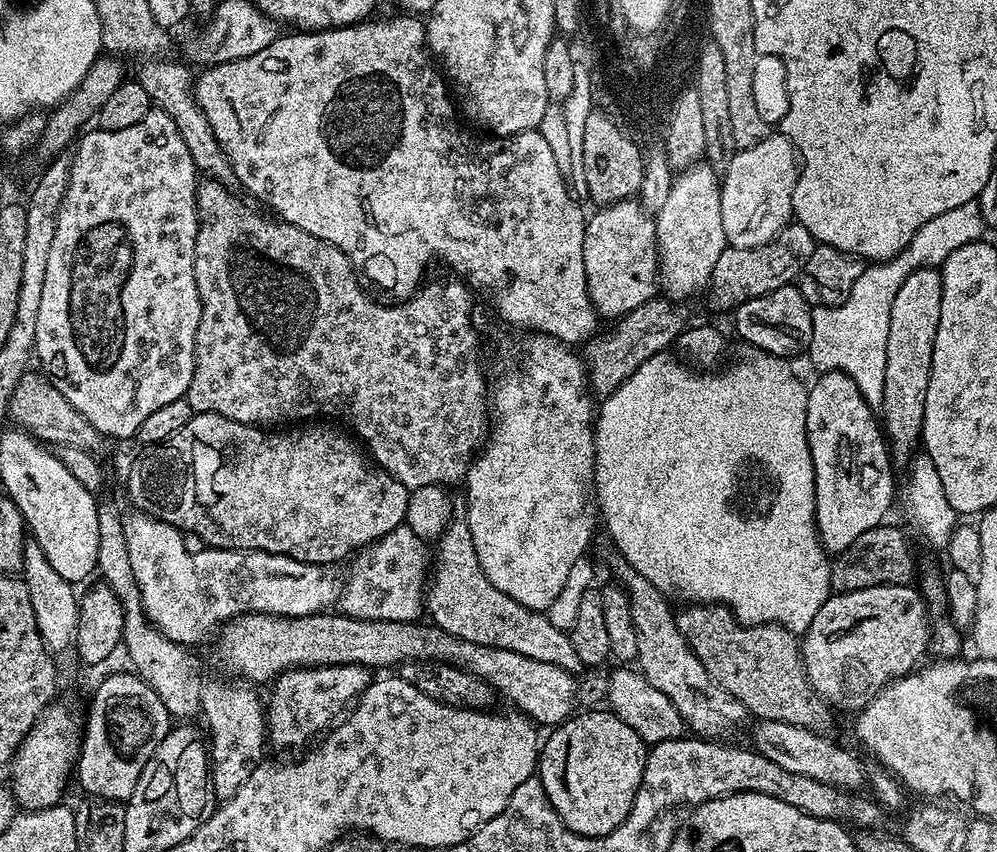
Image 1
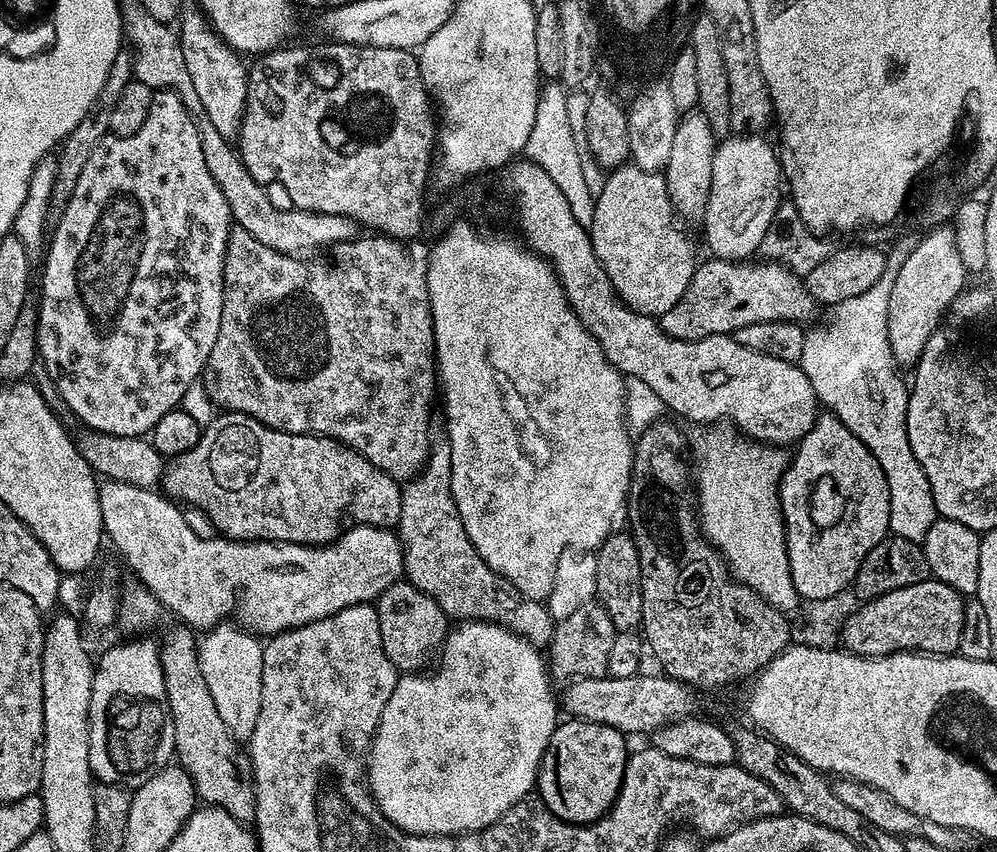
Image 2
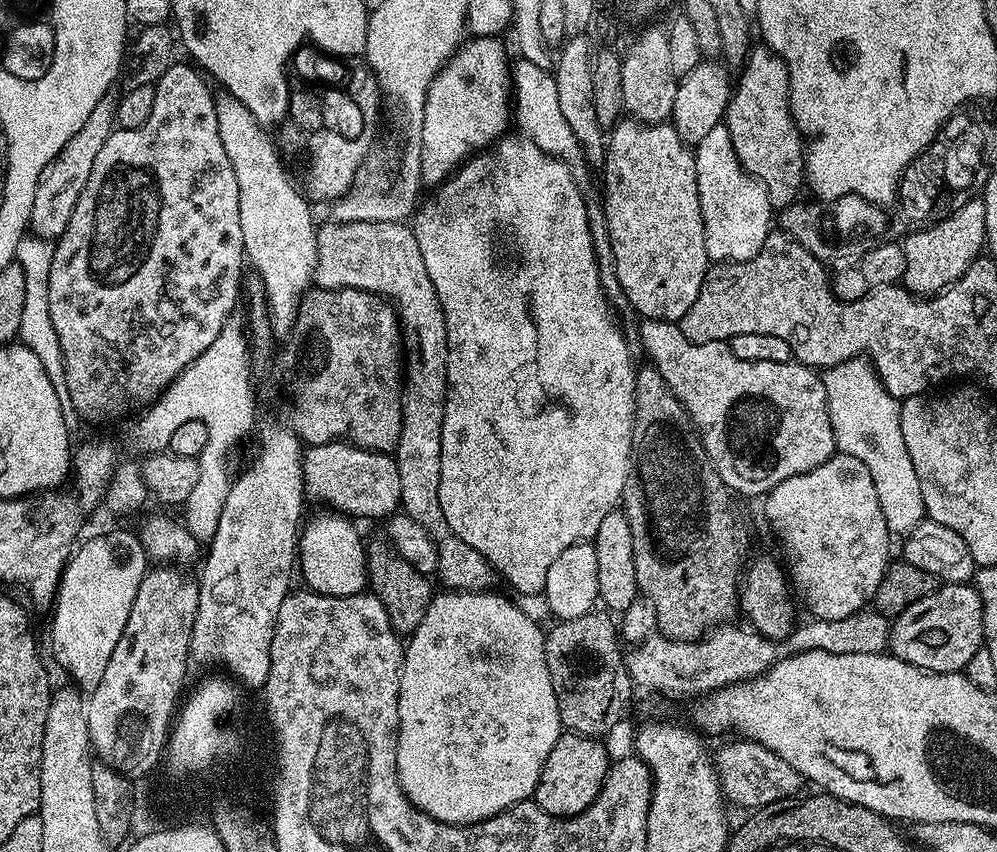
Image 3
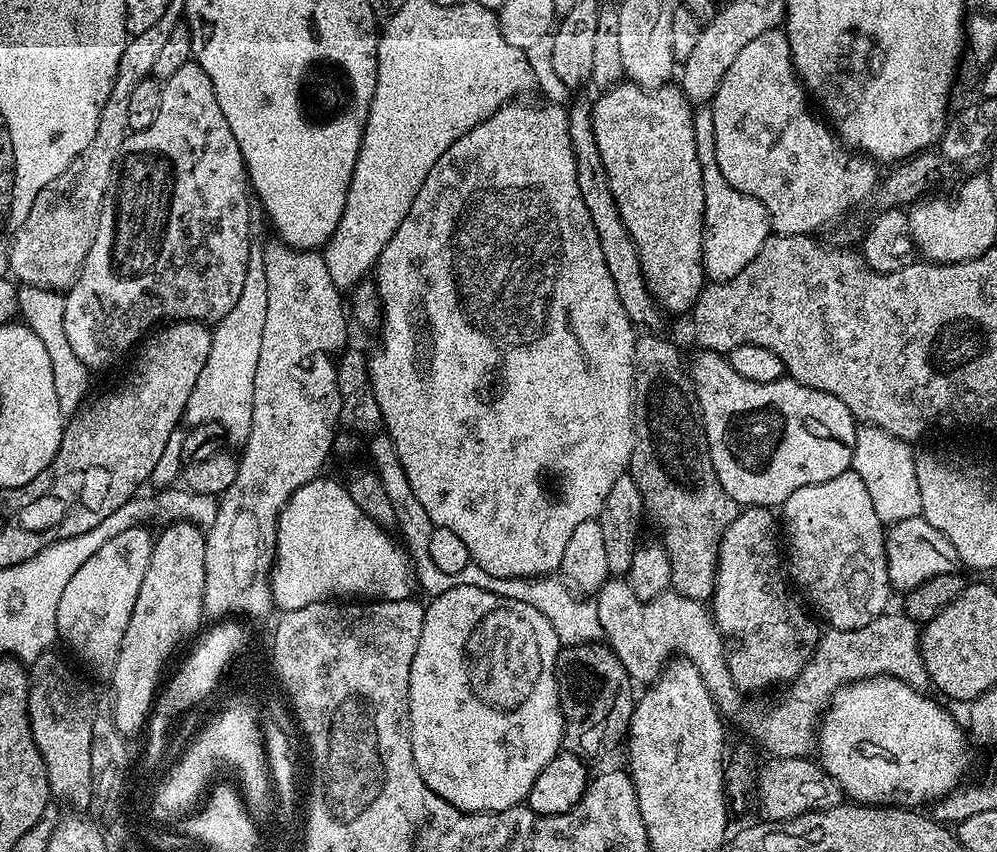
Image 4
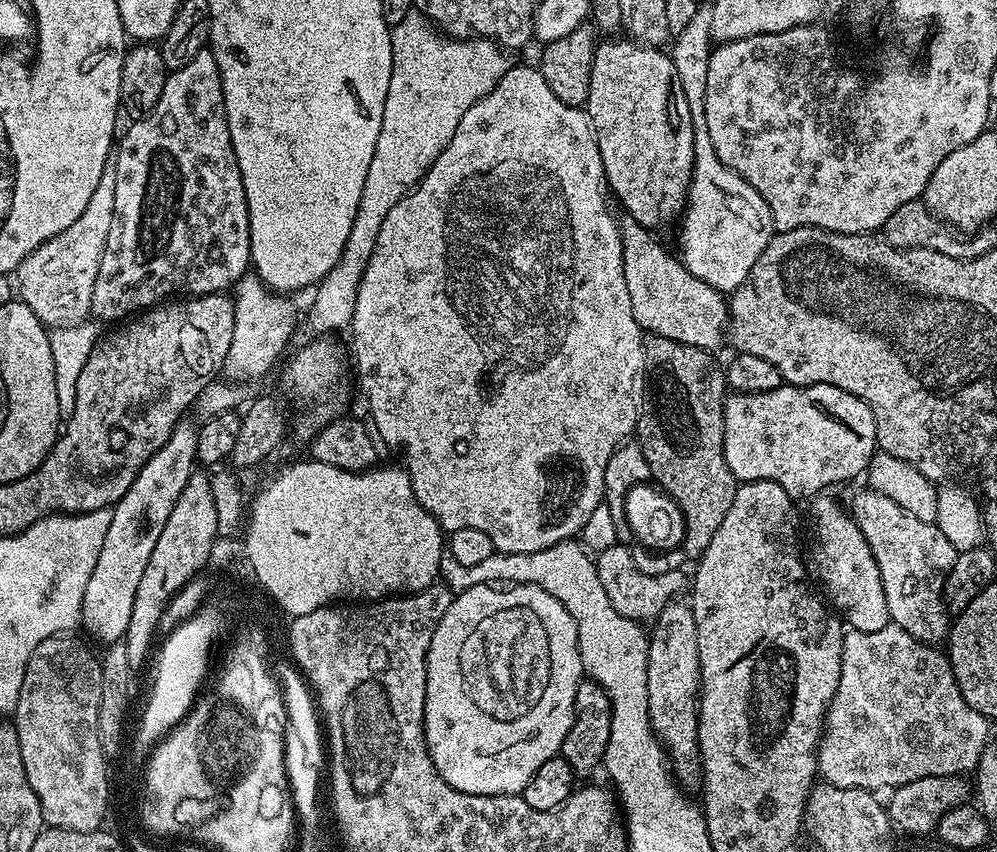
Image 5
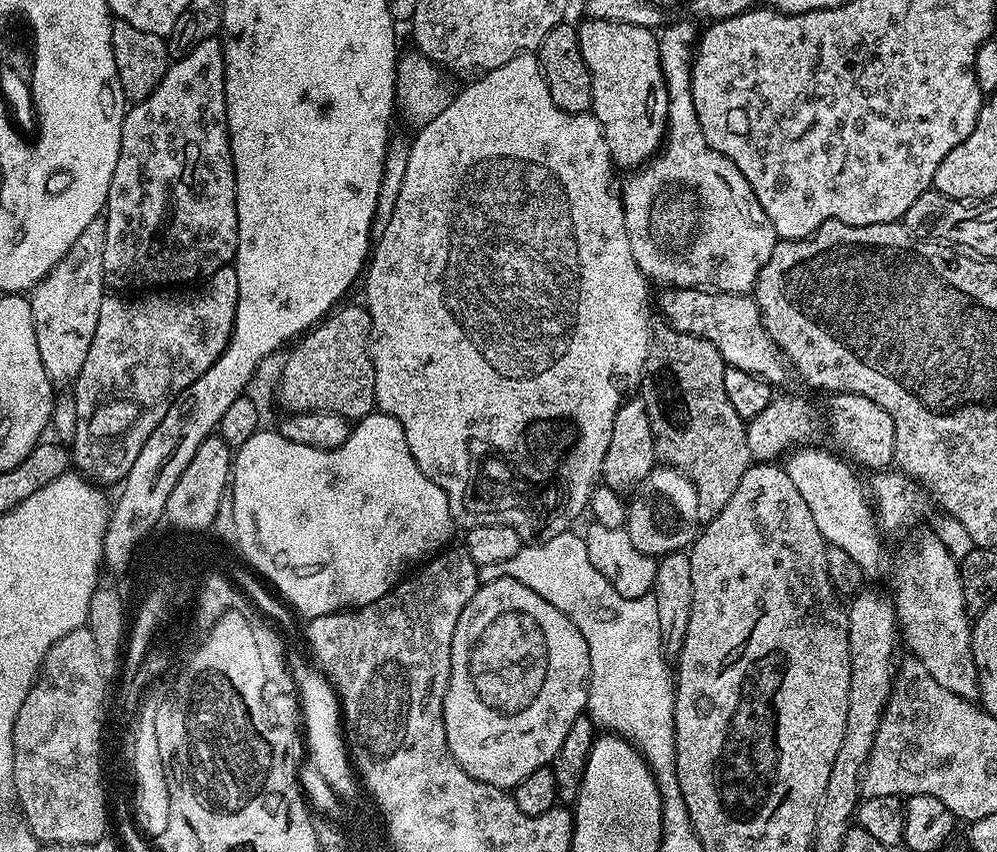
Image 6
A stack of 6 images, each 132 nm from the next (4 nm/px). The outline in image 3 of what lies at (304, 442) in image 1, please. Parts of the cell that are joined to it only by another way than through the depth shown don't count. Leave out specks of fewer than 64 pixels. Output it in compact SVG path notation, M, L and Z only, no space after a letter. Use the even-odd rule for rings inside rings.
M347 442L311 445L303 453L302 467L304 469L304 491L309 497L329 504L329 509L349 518L365 516L368 520L380 520L391 517L401 507L398 466L395 459L387 452L371 452L368 448L357 448Z

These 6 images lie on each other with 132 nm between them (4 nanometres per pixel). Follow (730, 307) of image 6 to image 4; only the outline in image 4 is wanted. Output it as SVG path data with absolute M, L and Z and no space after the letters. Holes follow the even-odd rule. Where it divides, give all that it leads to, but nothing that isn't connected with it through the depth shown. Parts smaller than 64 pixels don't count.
M588 102L571 103L567 113L567 129L570 133L571 148L575 154L578 190L582 194L582 202L586 202L586 210L590 210L594 230L598 230L598 238L602 242L602 254L606 258L610 278L614 278L618 298L622 298L622 306L629 318L632 319L633 325L652 324L656 320L658 305L655 298L648 292L644 275L640 269L640 260L636 257L636 247L632 244L630 234L618 214L618 206L614 202L614 194L610 190L606 168L602 163L598 144L594 139L592 104Z

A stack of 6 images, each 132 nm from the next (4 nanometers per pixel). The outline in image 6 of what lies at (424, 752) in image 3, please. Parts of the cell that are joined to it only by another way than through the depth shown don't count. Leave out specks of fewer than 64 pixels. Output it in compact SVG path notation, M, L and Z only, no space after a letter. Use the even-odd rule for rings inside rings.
M509 576L492 580L489 584L481 584L480 589L474 594L474 598L470 598L470 602L466 602L466 610L462 610L462 614L458 614L458 622L454 626L452 635L450 682L446 686L446 698L444 699L444 725L450 754L454 754L458 766L462 766L462 770L466 770L466 774L470 774L470 778L474 778L478 782L486 782L495 788L515 789L516 784L522 782L522 778L534 774L534 770L551 765L562 746L562 738L566 738L570 726L574 726L574 722L588 707L589 674L590 654L586 650L586 638L582 638L578 626L574 626L574 622L570 622L570 618L566 618L566 614L562 614L562 610L550 606L550 602L546 602L546 598L534 594L534 590L522 586L522 582Z

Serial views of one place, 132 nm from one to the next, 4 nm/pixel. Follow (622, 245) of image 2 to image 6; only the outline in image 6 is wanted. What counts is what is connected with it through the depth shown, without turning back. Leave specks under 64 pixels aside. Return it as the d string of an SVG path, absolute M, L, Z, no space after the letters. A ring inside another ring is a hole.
M585 19L583 23L579 25L578 31L582 58L590 70L591 115L602 126L613 165L617 169L639 169L659 153L668 131L668 87L662 72L657 33L651 28L630 26L626 22Z

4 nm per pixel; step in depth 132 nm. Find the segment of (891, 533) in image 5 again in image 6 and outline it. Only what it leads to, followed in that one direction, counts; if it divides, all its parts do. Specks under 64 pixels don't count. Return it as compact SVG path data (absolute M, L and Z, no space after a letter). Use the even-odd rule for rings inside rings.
M800 446L789 451L786 467L794 487L802 493L806 507L814 517L814 526L818 526L825 542L850 554L852 561L865 573L878 571L880 559L884 556L880 549L881 529L873 505L866 495L865 485L863 488L859 478L838 457L812 447ZM935 534L922 537L916 549L897 562L892 584L896 587L896 596L891 597L892 607L896 610L903 643L905 640L912 651L909 653L930 670L930 678L938 686L946 686L950 694L958 694L964 700L979 701L980 683L972 653L973 621L964 611L960 566L950 550L942 546L940 537Z

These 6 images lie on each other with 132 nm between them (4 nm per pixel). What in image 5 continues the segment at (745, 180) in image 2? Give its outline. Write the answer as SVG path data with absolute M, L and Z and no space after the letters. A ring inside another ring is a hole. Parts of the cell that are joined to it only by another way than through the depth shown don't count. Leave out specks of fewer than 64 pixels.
M697 7L694 19L686 26L686 30L675 33L674 39L671 41L672 48L670 47L674 70L678 74L678 82L682 82L682 90L686 94L686 102L690 106L692 125L694 126L694 170L692 171L692 181L688 187L688 202L684 206L682 219L679 221L679 224L681 223L680 248L684 251L683 266L686 270L690 270L690 274L694 274L694 278L702 278L702 282L714 286L720 292L731 294L737 286L746 282L750 270L754 270L754 262L758 262L758 254L762 254L762 250L766 250L766 246L773 238L774 229L770 206L766 206L762 194L758 194L758 190L754 190L754 186L750 186L750 182L746 182L739 174L730 170L720 161L710 142L710 130L706 130L706 102L704 101L706 70L710 66L708 53L714 47L714 41L710 34L711 14L711 7Z

